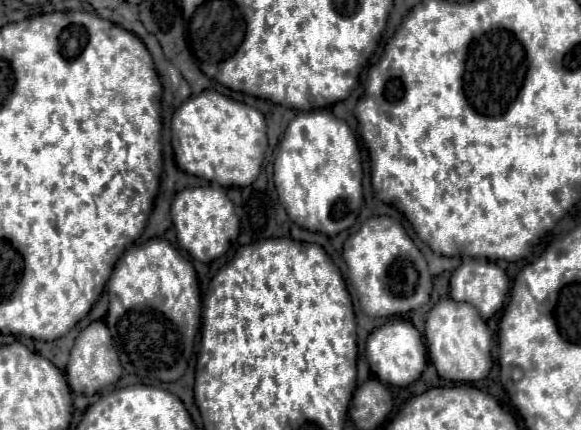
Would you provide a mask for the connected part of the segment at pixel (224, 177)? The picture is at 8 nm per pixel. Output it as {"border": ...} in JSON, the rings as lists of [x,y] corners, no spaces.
{"border":[[[203,90],[175,110],[171,134],[175,162],[187,174],[217,182],[221,186],[241,188],[253,184],[261,172],[267,148],[267,126],[265,116],[253,106],[231,100],[215,90]]]}

